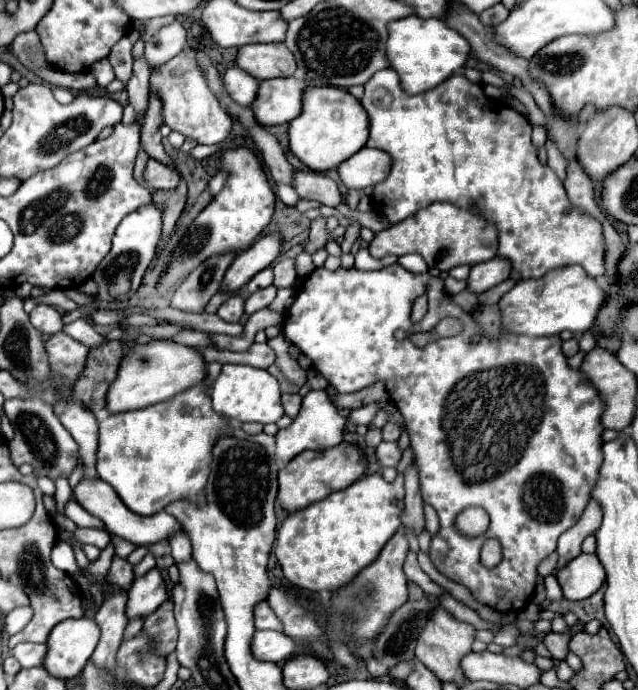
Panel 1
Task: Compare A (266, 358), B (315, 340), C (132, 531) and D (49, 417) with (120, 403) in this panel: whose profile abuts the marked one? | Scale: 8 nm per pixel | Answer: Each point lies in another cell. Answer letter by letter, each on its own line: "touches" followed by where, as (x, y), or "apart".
A: touches (202, 355)
B: apart
C: apart
D: apart

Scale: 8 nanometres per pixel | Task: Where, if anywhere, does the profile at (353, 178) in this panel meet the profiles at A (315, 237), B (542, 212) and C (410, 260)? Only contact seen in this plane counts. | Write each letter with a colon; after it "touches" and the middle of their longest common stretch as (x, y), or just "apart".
A: apart
B: touches (391, 161)
C: apart

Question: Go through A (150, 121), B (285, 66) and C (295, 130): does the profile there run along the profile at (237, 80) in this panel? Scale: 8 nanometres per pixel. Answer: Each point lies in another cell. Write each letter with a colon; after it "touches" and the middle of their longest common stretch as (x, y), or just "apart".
A: apart
B: touches (247, 71)
C: apart

